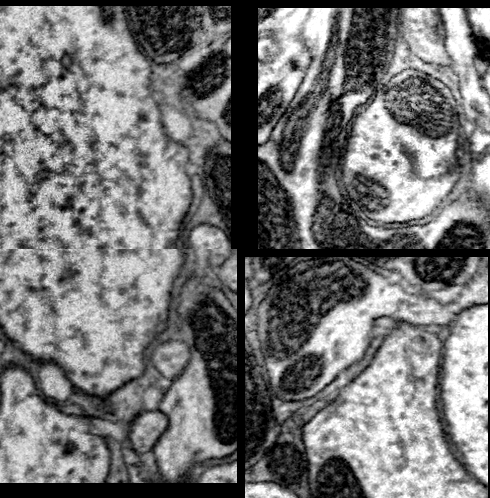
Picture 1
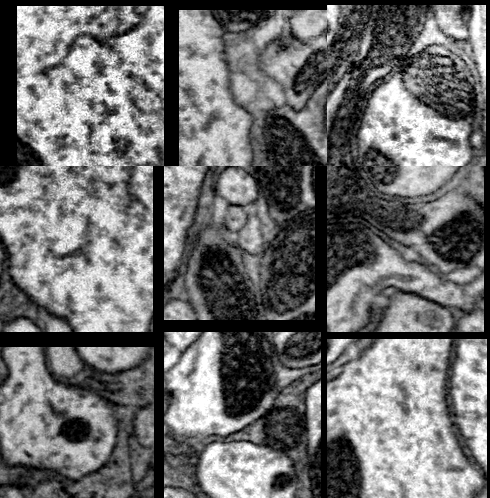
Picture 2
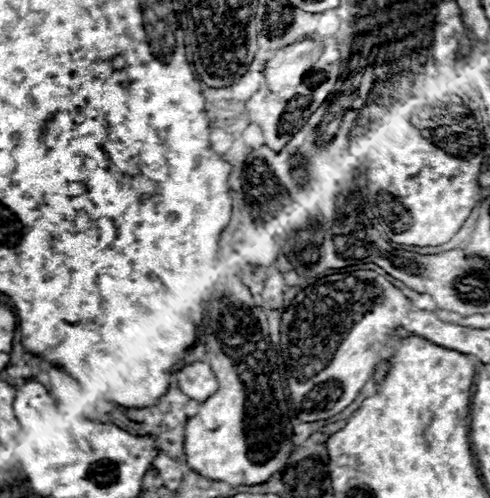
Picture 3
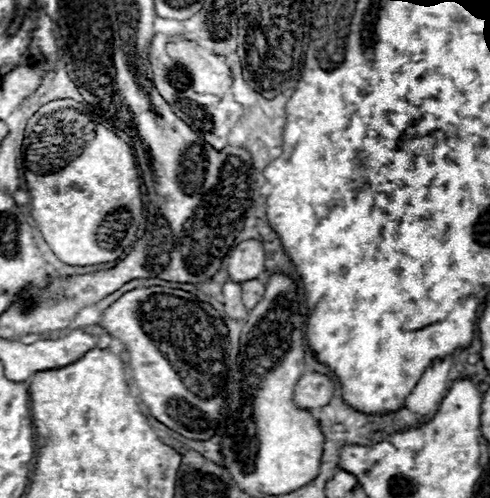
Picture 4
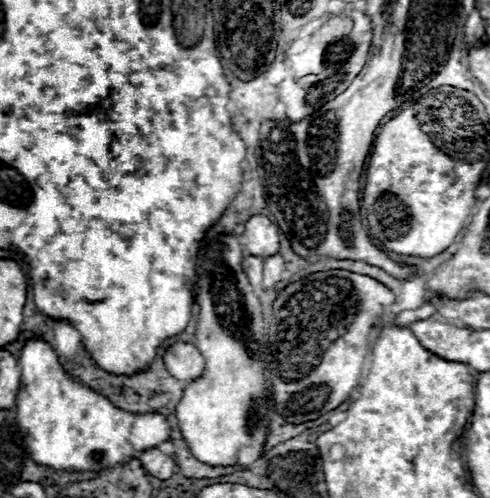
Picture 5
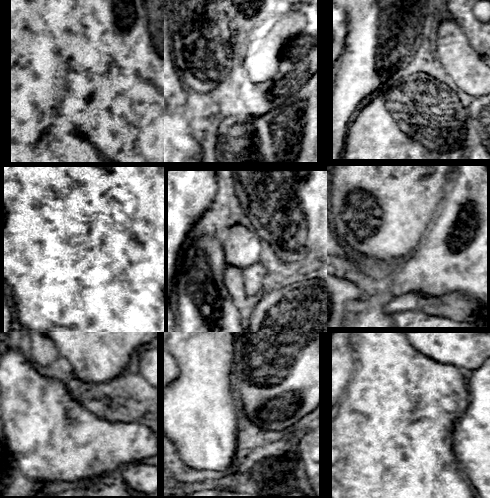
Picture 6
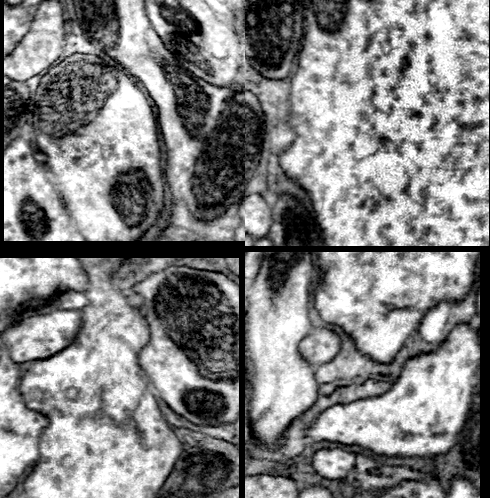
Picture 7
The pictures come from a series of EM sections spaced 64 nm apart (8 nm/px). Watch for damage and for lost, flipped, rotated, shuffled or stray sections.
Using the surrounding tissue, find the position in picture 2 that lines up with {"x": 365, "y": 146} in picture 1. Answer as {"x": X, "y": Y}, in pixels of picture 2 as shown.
{"x": 382, "y": 121}

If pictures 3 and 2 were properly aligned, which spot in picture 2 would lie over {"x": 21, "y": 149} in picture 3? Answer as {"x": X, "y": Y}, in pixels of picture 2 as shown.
{"x": 43, "y": 84}

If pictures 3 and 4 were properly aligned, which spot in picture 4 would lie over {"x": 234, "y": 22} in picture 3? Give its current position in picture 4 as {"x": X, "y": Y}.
{"x": 260, "y": 27}

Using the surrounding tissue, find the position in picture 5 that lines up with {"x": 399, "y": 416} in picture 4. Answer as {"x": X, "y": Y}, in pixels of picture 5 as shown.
{"x": 102, "y": 388}

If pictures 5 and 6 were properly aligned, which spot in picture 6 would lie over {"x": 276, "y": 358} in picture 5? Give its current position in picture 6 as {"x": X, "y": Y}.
{"x": 253, "y": 364}

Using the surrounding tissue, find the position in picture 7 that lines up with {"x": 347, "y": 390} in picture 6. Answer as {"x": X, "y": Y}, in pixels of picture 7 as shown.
{"x": 143, "y": 381}

